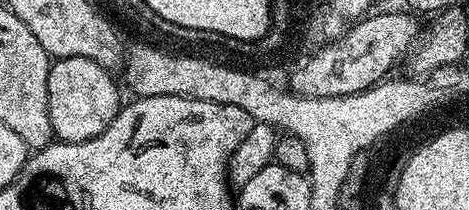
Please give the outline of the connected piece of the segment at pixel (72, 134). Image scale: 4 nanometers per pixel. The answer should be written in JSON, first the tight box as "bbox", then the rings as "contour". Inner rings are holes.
{"bbox":[47,58,121,142],"contour":[[[61,58],[51,63],[47,103],[54,137],[60,142],[84,142],[103,131],[121,109],[112,71],[88,58]]]}

